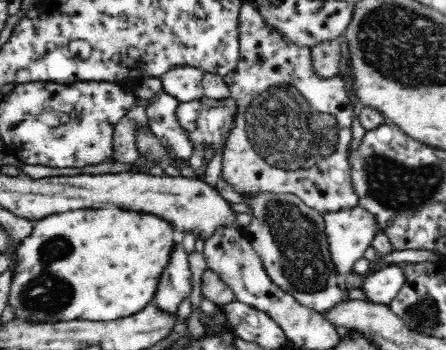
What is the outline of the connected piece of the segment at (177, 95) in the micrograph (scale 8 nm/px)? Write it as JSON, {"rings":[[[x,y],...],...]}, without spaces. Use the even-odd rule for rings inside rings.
{"rings":[[[173,66],[159,77],[162,89],[177,101],[187,103],[204,96],[204,71],[191,66]]]}

